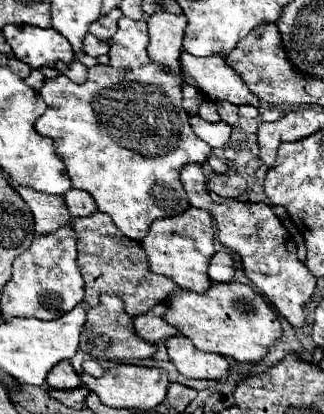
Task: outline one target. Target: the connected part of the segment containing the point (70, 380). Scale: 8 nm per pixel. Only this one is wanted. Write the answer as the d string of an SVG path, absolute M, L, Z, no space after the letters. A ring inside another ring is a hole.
M68 360L58 362L58 364L48 372L46 384L48 384L50 388L58 388L58 390L68 390L68 388L78 388L78 386L82 386L80 376L76 374L76 370L72 368L72 364L70 364Z

